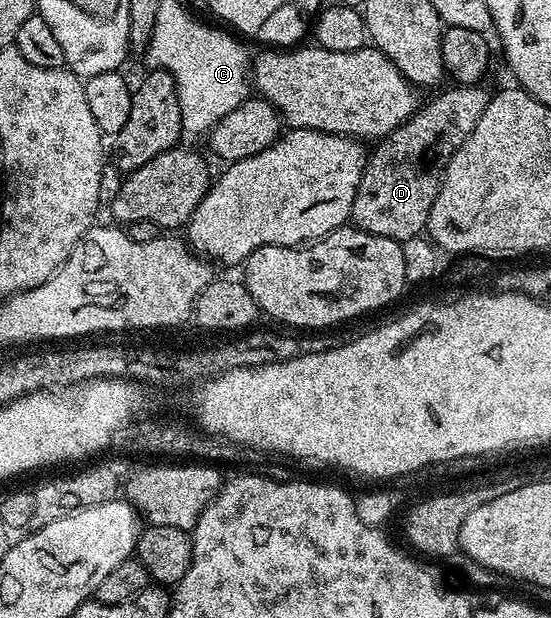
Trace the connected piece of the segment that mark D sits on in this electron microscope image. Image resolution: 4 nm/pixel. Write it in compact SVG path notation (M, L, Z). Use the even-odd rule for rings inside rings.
M483 84L451 88L438 94L429 105L421 104L409 121L383 138L373 153L371 150L350 214L351 224L356 228L401 243L427 230L430 207L438 199L444 169L470 131L478 127L490 96Z

